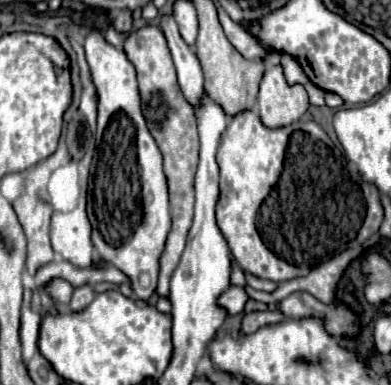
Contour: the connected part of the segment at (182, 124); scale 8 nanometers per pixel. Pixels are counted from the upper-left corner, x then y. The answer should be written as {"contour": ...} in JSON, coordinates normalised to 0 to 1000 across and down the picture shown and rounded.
{"contour":[[[376,65],[361,70],[320,101],[320,143],[325,153],[345,169],[350,179],[350,210],[355,210],[355,242],[361,242],[361,268],[366,268],[366,299],[376,309],[376,330],[402,366],[412,403],[422,413],[422,460],[432,481],[432,522],[437,522],[437,564],[442,564],[442,590],[432,600],[422,652],[412,662],[412,709],[407,709],[407,740],[402,761],[427,771],[432,756],[432,725],[448,694],[458,688],[458,668],[473,642],[478,600],[494,574],[494,460],[504,439],[504,408],[509,408],[509,356],[504,356],[504,325],[499,325],[499,299],[488,268],[468,252],[458,216],[453,216],[453,190],[448,169],[437,158],[432,122],[422,112],[422,96],[407,70]]]}

